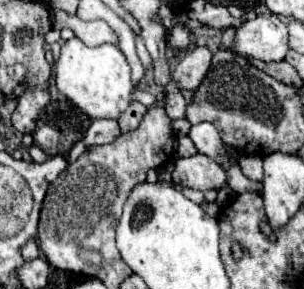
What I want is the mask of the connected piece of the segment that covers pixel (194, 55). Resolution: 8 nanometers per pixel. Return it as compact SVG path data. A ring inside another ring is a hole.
M196 47L194 51L186 53L172 73L178 87L194 93L194 89L198 89L198 85L202 83L202 77L206 77L210 69L210 59L212 59L212 53L206 47Z

